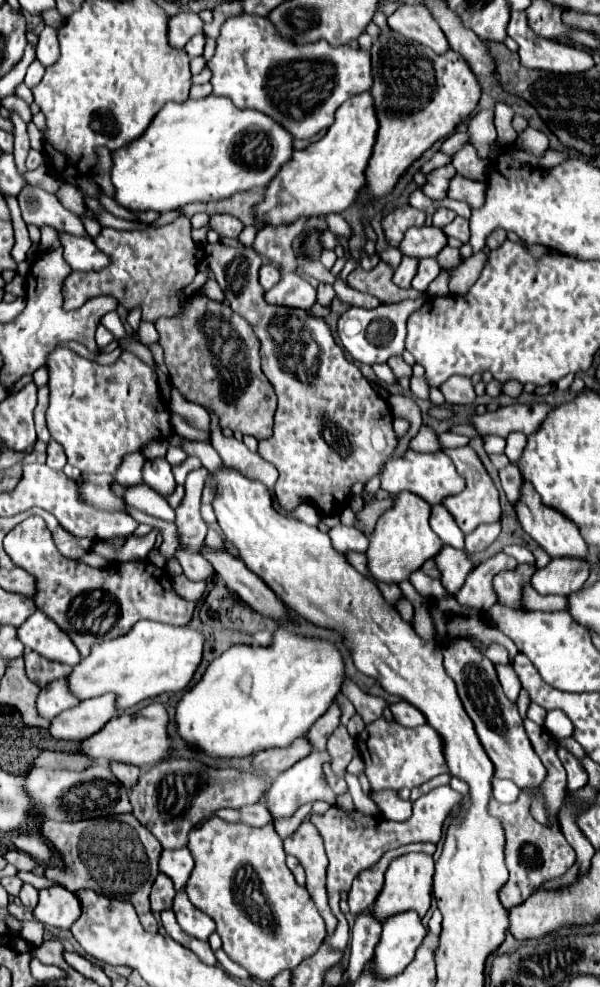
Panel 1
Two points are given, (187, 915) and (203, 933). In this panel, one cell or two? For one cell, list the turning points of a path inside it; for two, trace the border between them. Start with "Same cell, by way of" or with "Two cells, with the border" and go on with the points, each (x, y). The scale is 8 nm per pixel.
Same cell, by way of (190, 928)

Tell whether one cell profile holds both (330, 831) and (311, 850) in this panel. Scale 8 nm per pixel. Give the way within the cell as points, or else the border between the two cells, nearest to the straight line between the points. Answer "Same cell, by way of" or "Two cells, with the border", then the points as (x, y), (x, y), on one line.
Two cells, with the border (308, 818), (318, 829), (320, 836), (322, 836), (327, 859), (329, 860), (326, 872), (326, 890), (332, 914), (337, 918), (336, 926)

